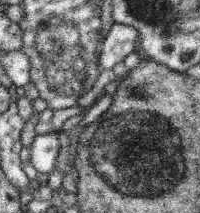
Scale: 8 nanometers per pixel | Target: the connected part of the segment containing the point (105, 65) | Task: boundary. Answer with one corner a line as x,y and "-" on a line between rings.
113,23
103,38
102,49
97,61
102,70
110,70
114,64
133,52
137,32
125,24

